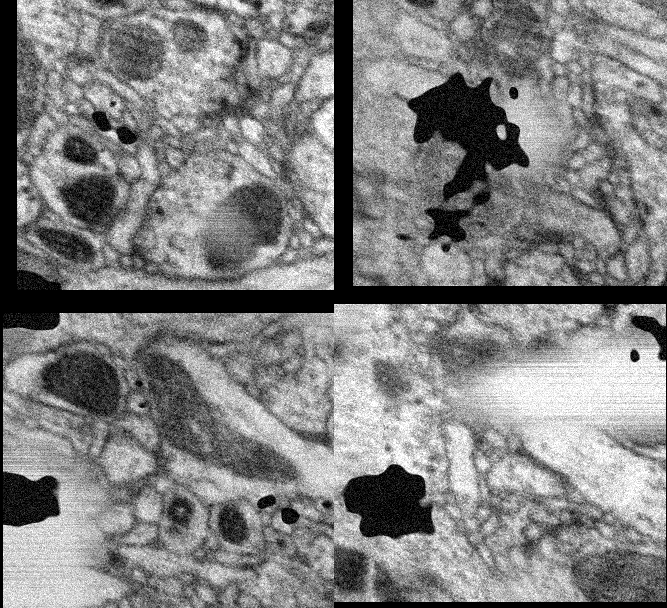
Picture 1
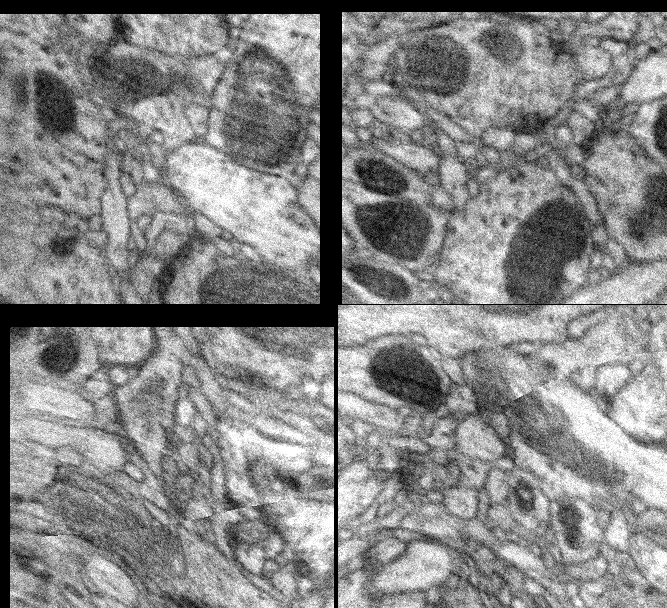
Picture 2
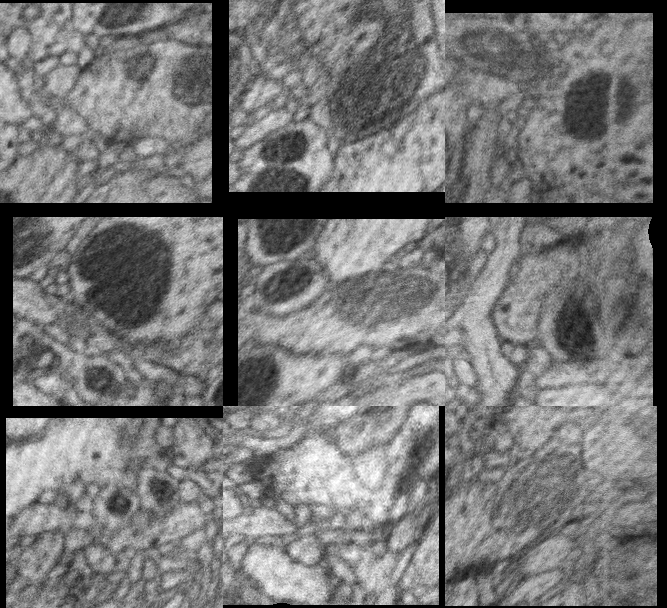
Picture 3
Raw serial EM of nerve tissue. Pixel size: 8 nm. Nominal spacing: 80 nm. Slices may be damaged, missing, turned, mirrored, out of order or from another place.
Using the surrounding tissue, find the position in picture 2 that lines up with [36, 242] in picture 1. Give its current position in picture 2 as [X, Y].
[310, 271]

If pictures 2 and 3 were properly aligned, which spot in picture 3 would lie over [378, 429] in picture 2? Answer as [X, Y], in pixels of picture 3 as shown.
[256, 428]

